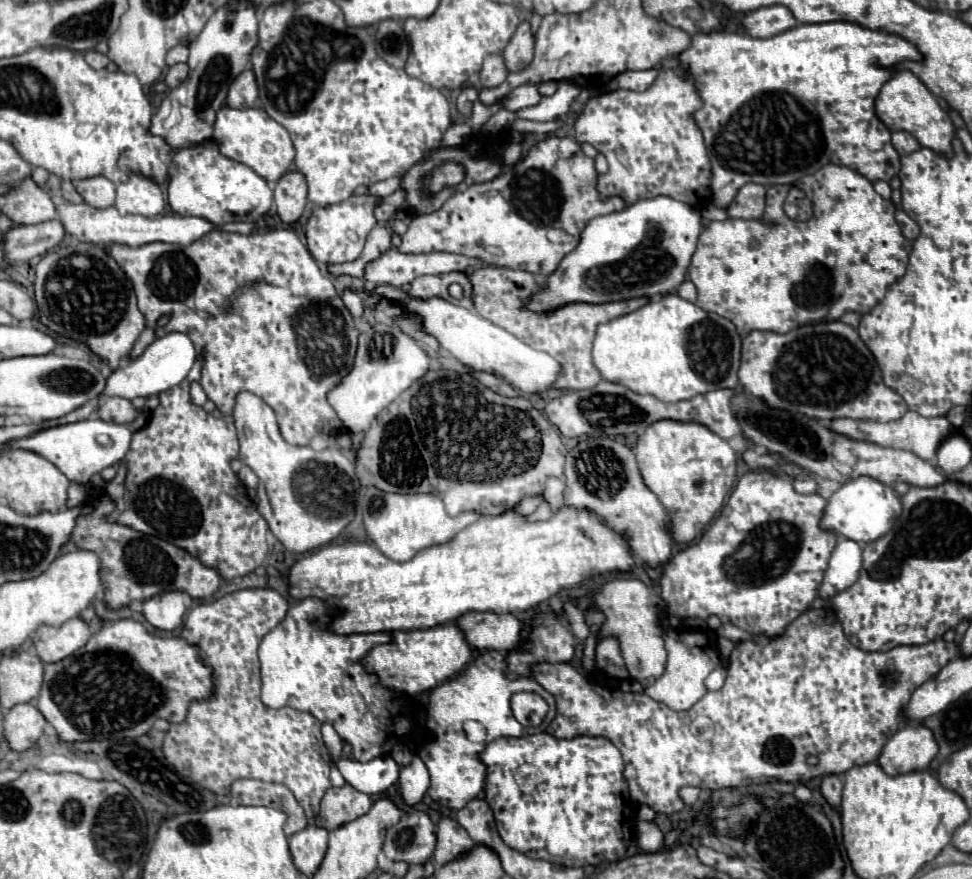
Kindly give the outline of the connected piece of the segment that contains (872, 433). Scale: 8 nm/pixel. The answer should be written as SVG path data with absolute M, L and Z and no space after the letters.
M909 410L903 418L895 422L863 422L863 420L851 420L851 418L837 418L829 424L833 432L843 432L843 436L851 436L851 440L871 440L871 444L883 444L883 448L899 448L909 450L917 454L923 460L935 460L939 442L947 438L955 428L947 418L923 418L917 412Z

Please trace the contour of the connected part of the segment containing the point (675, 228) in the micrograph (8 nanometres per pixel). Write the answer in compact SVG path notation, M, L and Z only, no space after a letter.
M669 196L639 200L621 212L593 218L581 232L579 246L563 258L545 288L529 302L531 310L555 310L569 302L615 302L669 294L687 276L701 234L701 212Z

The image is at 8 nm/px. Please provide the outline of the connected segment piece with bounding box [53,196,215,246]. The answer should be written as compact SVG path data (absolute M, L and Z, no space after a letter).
M53 196L57 216L63 220L63 228L67 228L67 234L79 238L81 242L91 242L91 244L125 244L125 246L143 246L149 242L171 242L171 244L181 244L187 246L193 240L201 238L203 234L211 232L215 224L195 218L195 216L155 216L155 218L145 218L145 216L121 216L117 208L105 208L97 210L91 208L89 204L67 204L61 196Z

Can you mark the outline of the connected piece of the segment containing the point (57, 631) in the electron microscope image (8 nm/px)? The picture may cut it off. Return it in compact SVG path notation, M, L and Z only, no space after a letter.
M71 618L59 628L39 626L33 638L33 646L37 650L37 656L49 664L77 652L89 640L89 636L89 626L81 618Z

